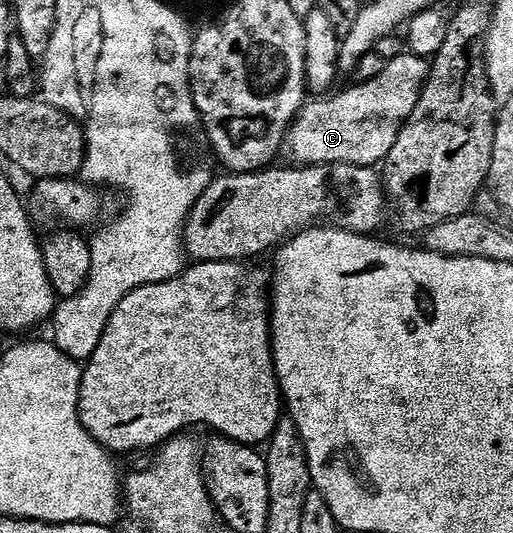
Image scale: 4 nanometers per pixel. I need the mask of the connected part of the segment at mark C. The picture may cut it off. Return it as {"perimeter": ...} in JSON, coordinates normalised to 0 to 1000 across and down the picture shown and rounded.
{"perimeter":[[[788,99],[789,103],[774,103],[768,111],[760,109],[752,116],[747,137],[739,137],[739,144],[729,148],[713,148],[698,154],[698,163],[680,163],[674,171],[659,174],[651,186],[645,182],[620,184],[620,193],[610,189],[596,191],[595,199],[589,201],[585,214],[579,223],[571,229],[571,236],[563,240],[563,251],[559,255],[559,283],[565,283],[573,291],[577,304],[587,310],[624,310],[628,306],[682,306],[684,310],[700,310],[702,313],[735,313],[747,300],[758,293],[762,280],[770,272],[770,265],[778,257],[784,238],[788,238],[791,227],[805,216],[809,197],[821,188],[821,171],[828,163],[828,154],[836,148],[836,128],[840,124],[834,109],[809,103],[803,99]]]}

